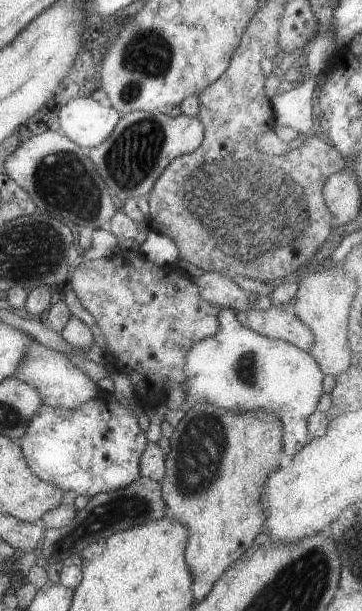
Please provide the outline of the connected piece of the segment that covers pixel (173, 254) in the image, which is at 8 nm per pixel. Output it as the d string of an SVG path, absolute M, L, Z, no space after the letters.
M148 230L144 243L134 248L148 261L158 266L173 266L178 260L178 249L174 241L166 235Z

